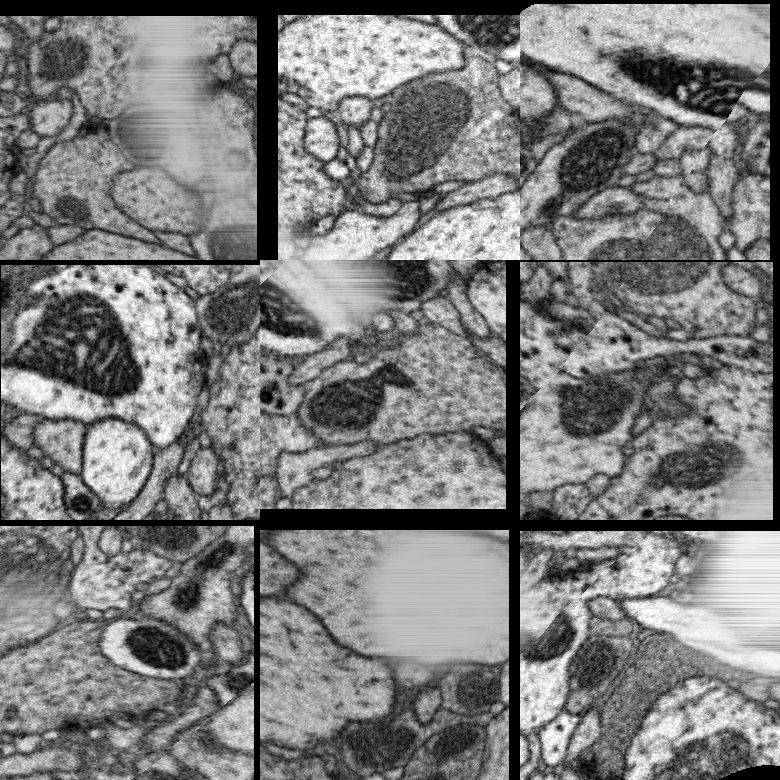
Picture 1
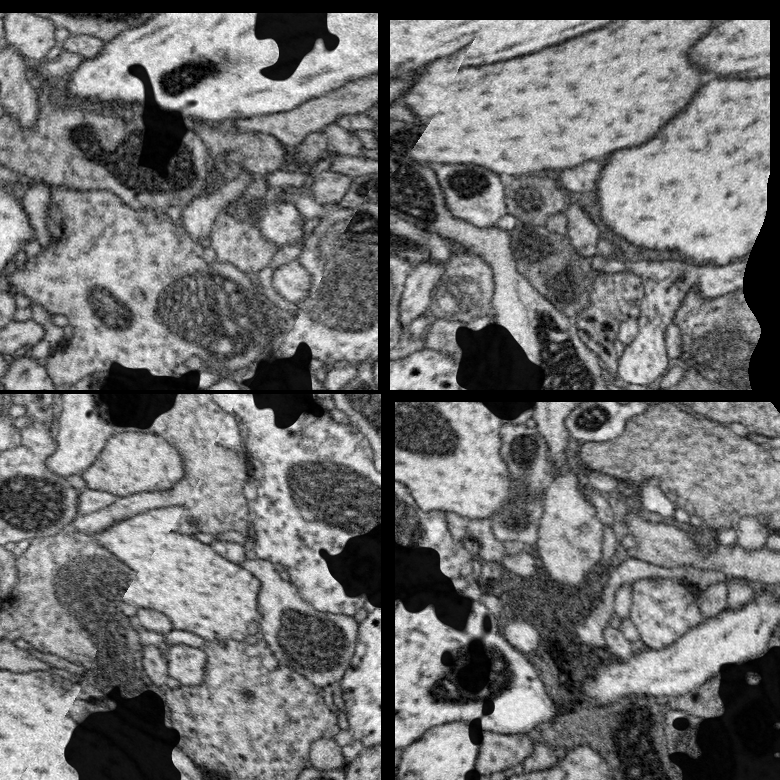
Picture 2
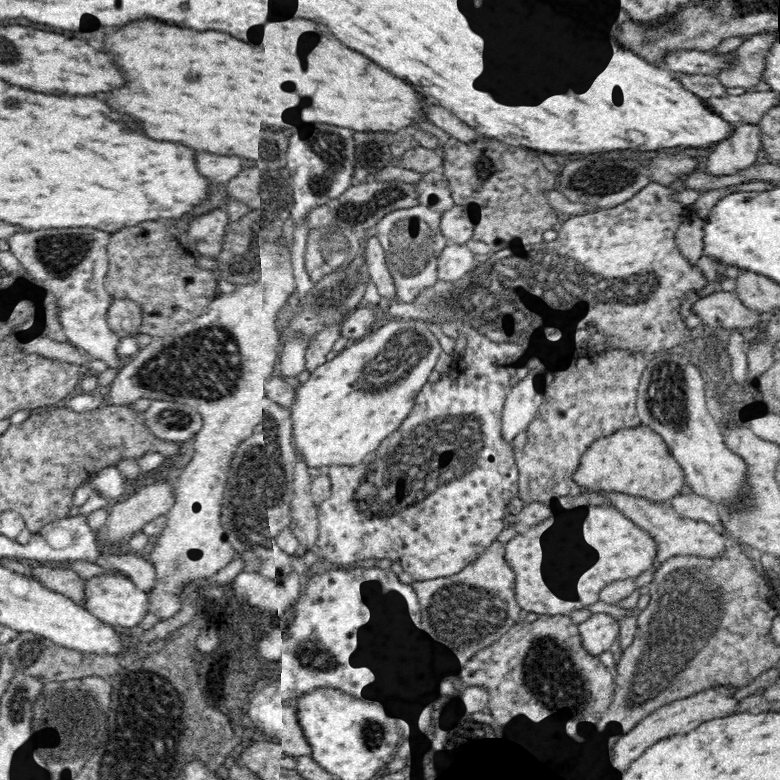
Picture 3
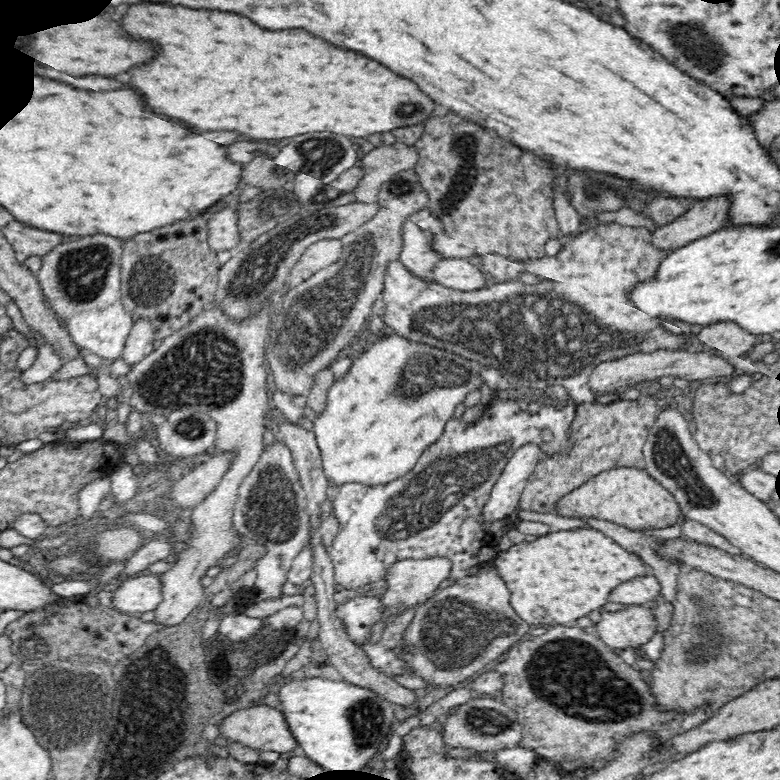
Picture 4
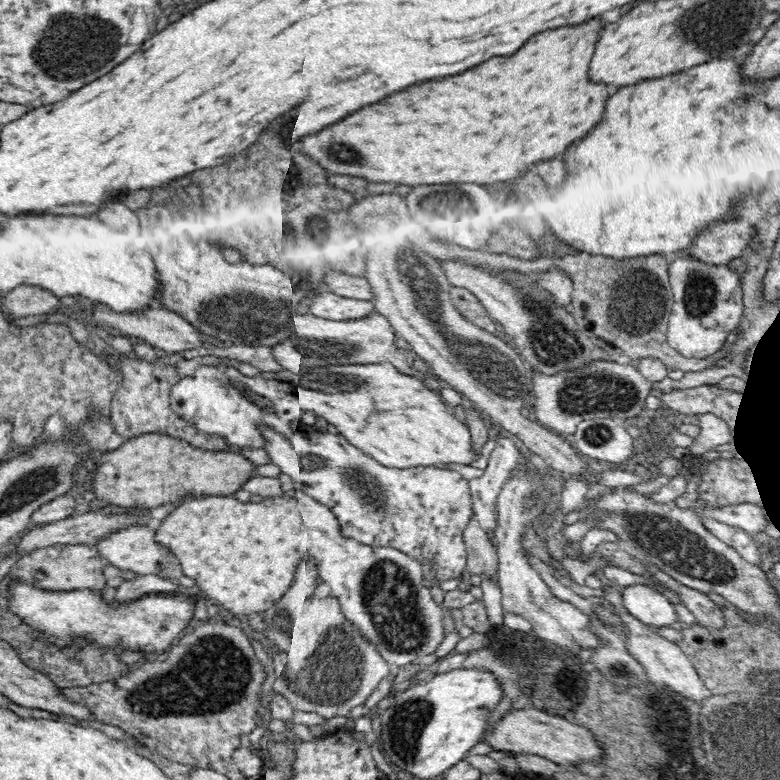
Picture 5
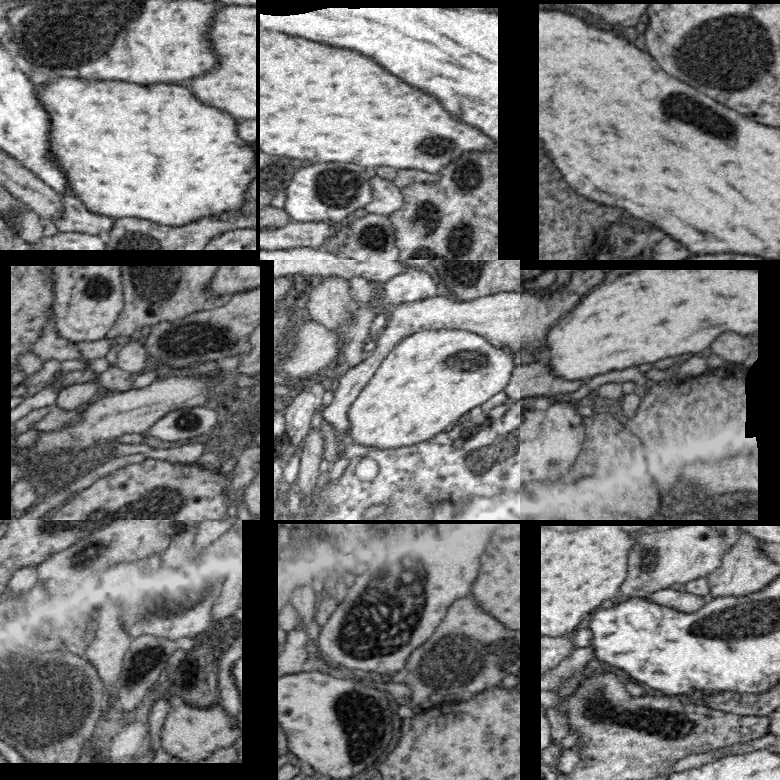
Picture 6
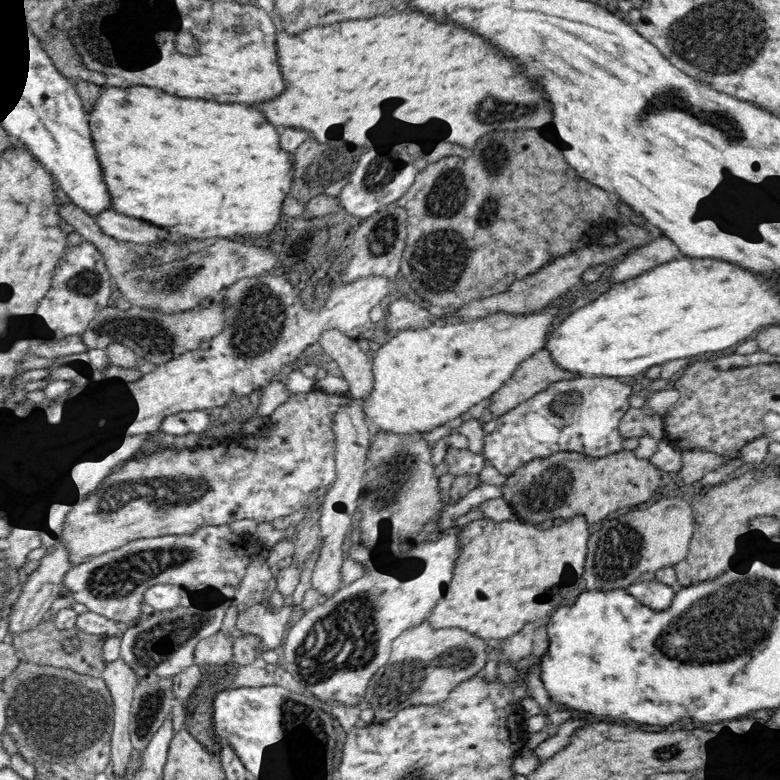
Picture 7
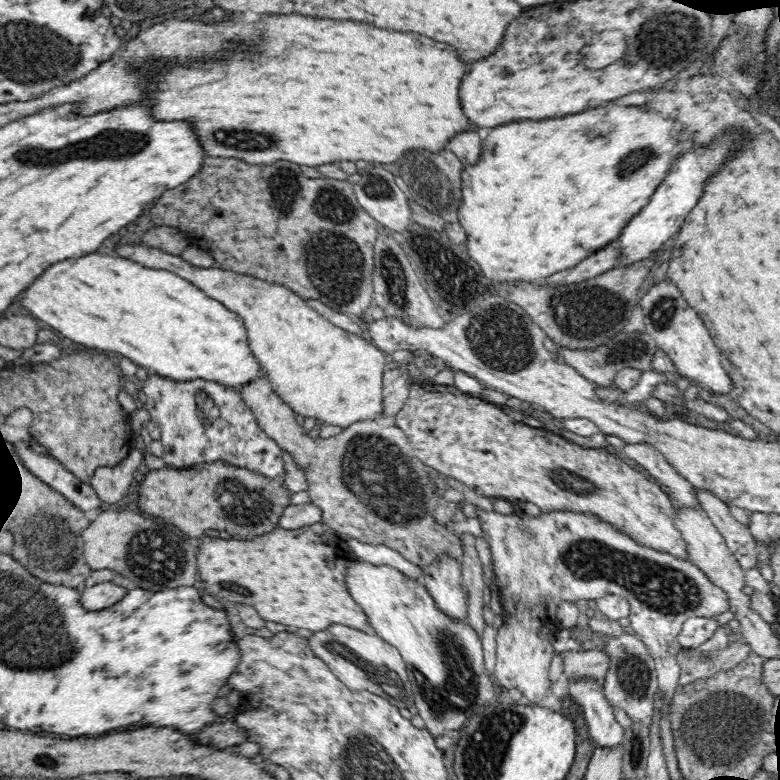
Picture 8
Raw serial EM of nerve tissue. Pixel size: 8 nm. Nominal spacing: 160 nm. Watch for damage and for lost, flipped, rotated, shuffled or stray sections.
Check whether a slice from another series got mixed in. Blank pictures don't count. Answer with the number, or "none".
none

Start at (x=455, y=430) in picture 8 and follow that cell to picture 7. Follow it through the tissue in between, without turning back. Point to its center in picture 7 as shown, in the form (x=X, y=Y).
(x=171, y=494)

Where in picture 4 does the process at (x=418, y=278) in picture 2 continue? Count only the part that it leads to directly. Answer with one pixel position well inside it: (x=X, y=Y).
(x=564, y=332)

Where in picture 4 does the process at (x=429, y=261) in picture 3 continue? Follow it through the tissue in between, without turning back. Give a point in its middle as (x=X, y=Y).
(x=418, y=258)

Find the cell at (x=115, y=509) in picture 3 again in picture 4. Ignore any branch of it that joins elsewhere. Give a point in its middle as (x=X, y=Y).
(x=202, y=481)

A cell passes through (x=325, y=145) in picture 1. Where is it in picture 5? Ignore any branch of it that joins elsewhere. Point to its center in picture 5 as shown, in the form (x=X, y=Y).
(x=130, y=590)

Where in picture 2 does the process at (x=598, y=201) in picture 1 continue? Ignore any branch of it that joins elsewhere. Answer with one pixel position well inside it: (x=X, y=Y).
(x=369, y=222)

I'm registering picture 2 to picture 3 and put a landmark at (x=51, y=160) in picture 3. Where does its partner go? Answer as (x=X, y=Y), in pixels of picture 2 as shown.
(x=709, y=171)

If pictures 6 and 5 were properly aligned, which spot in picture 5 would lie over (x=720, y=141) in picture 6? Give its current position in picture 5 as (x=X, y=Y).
(x=77, y=127)

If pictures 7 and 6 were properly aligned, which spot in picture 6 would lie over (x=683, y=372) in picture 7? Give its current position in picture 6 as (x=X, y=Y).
(x=645, y=388)

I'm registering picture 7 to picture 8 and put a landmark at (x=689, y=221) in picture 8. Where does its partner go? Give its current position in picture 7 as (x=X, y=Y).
(x=75, y=210)

